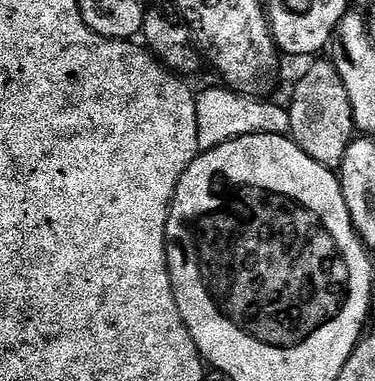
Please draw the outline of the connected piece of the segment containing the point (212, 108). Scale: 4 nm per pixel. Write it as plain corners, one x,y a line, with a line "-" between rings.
231,88
204,90
196,94
198,112
198,144
201,151
213,150
235,138
255,134
288,136
292,133
292,121
287,109
276,102
263,102
260,96
241,94

